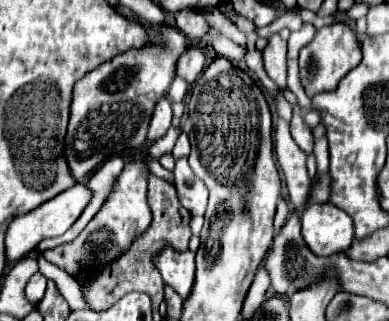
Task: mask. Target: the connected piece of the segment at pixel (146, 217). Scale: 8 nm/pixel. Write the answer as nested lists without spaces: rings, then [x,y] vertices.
[[[128,162],[122,168],[122,172],[116,176],[112,192],[108,194],[106,202],[98,210],[98,214],[88,222],[82,234],[76,240],[66,242],[58,248],[44,250],[42,256],[48,262],[56,264],[58,268],[66,270],[68,274],[76,272],[80,260],[84,264],[90,264],[94,258],[98,258],[98,264],[108,264],[114,258],[118,258],[132,244],[132,240],[150,226],[150,208],[146,202],[146,176],[148,176],[148,166],[144,162]]]

